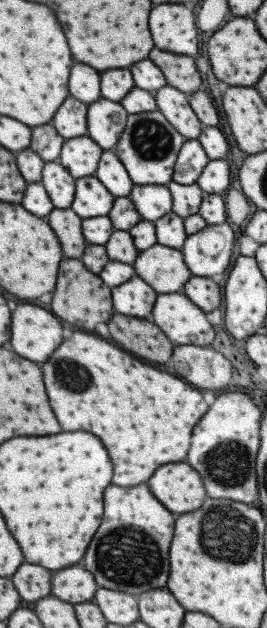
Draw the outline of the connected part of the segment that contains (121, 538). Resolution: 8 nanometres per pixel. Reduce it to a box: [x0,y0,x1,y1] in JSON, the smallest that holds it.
[82,484,174,596]

